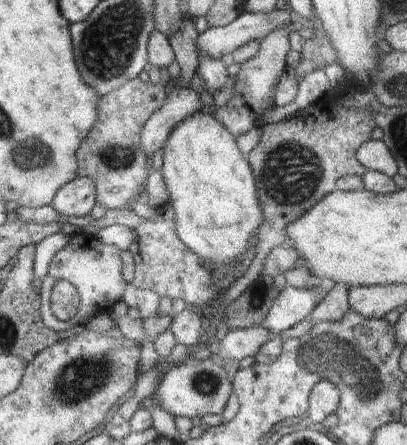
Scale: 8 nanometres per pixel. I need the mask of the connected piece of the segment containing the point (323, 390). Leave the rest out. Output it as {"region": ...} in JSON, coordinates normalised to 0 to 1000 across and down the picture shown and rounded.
{"region":[[[784,854],[764,874],[759,892],[759,944],[764,948],[789,948],[794,939],[828,926],[833,917],[835,883],[811,854]]]}

